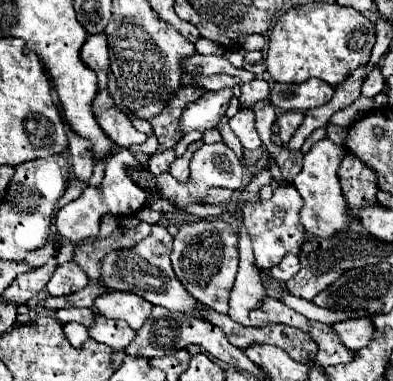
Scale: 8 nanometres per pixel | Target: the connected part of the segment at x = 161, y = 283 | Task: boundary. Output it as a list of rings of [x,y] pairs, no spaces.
[[[155,224],[151,234],[145,240],[141,240],[139,244],[135,244],[133,248],[109,252],[101,260],[101,276],[99,276],[97,282],[101,286],[105,286],[107,292],[117,292],[119,290],[119,292],[139,294],[147,302],[151,302],[155,306],[163,306],[169,312],[201,316],[199,314],[201,304],[185,290],[185,286],[177,280],[177,276],[171,268],[171,260],[169,260],[171,246],[173,246],[173,238],[169,236],[167,228]]]

